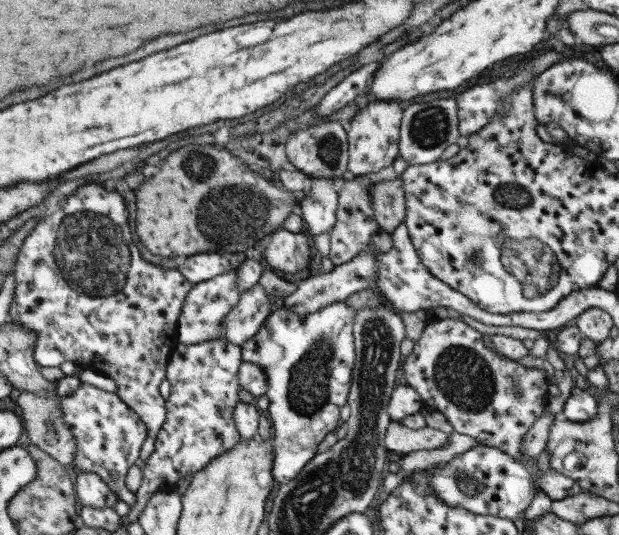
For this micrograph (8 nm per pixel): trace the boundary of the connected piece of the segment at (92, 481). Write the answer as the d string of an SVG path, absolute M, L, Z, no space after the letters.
M78 473L73 488L79 507L112 508L117 499L117 495L95 473Z

